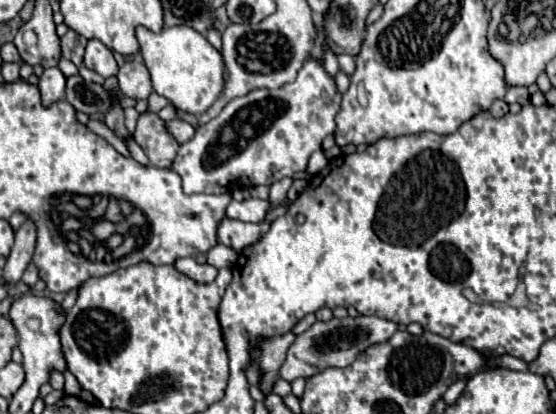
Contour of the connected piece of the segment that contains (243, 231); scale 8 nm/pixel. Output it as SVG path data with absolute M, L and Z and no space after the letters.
M282 205L278 209L274 209L272 213L268 213L268 217L262 223L244 223L244 221L232 221L228 217L224 217L218 225L218 241L222 245L228 245L232 249L236 249L238 253L242 253L244 247L256 243L266 231L272 219L276 219L278 215L286 213L288 205Z

